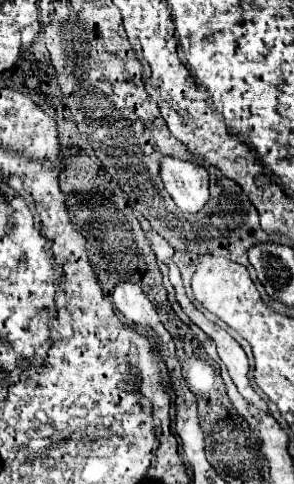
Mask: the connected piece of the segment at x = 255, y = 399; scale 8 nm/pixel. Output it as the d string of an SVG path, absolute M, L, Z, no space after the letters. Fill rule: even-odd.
M168 263L168 267L170 267L170 283L172 283L174 289L176 289L176 299L178 299L180 307L186 311L186 315L190 317L192 323L196 323L204 333L208 333L208 335L214 339L214 343L216 343L216 347L218 347L218 355L220 355L220 359L224 361L224 365L228 367L230 377L232 377L234 385L238 387L240 395L242 395L244 399L248 399L248 403L254 403L256 409L268 411L268 405L266 405L266 403L262 401L262 397L250 387L250 379L248 379L250 363L248 363L248 357L246 357L244 349L238 345L238 341L236 341L226 329L222 329L220 325L212 323L212 321L208 321L208 319L192 305L192 301L186 297L186 289L184 289L184 283L182 283L182 277L180 277L178 267L176 267L174 263Z

